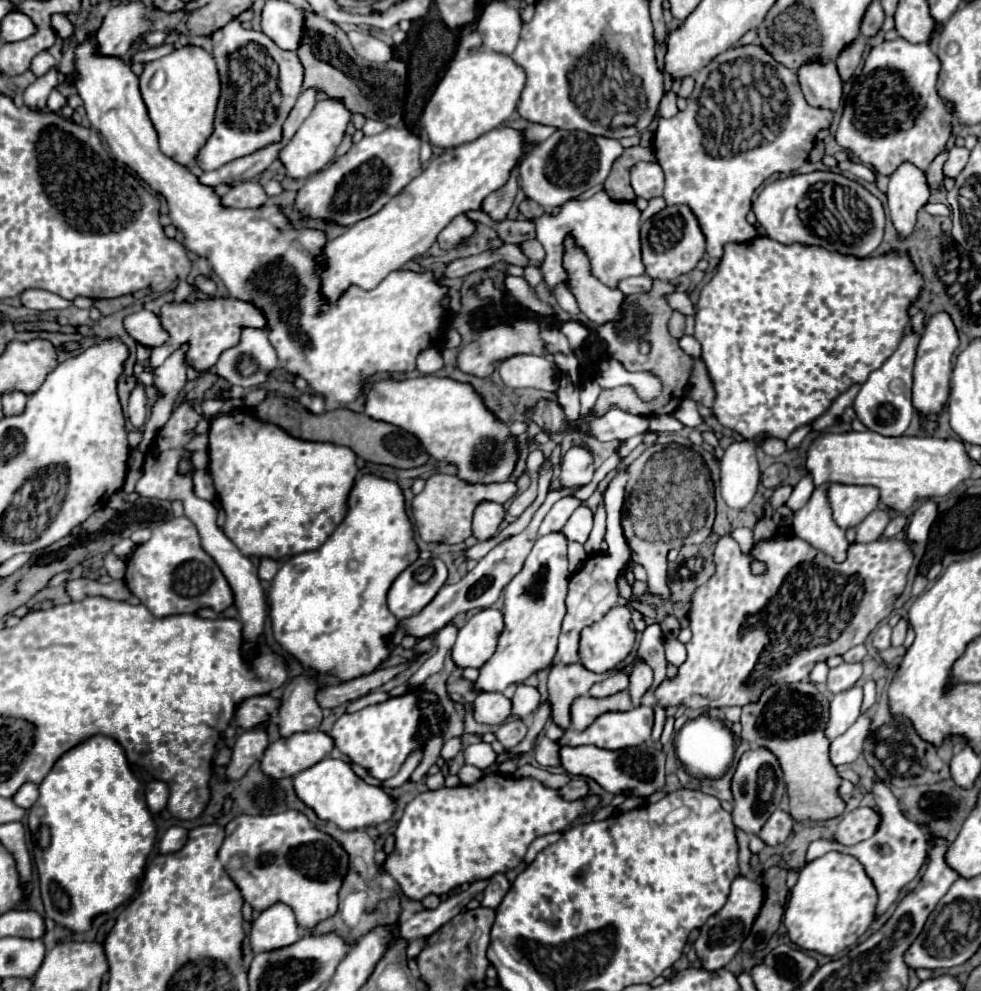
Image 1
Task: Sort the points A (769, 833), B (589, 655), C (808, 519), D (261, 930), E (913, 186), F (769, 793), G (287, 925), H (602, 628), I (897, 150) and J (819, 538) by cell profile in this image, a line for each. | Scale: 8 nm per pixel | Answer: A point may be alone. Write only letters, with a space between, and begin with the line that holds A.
A
B H
C J
D G
E
F
I

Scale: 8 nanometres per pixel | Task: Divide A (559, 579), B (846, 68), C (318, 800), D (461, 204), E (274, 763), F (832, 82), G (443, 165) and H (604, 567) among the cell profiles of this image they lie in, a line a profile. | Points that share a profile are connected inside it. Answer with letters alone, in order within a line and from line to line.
A
B
C
D G
E
F
H

